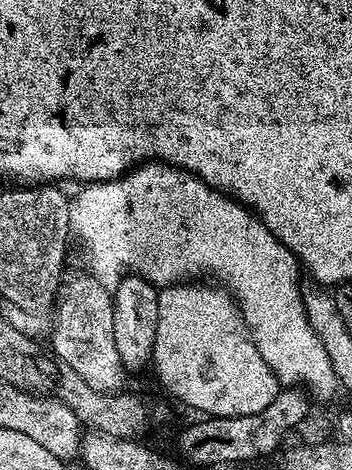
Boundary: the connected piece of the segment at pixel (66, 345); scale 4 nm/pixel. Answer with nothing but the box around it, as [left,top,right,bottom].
[53,271,119,393]

